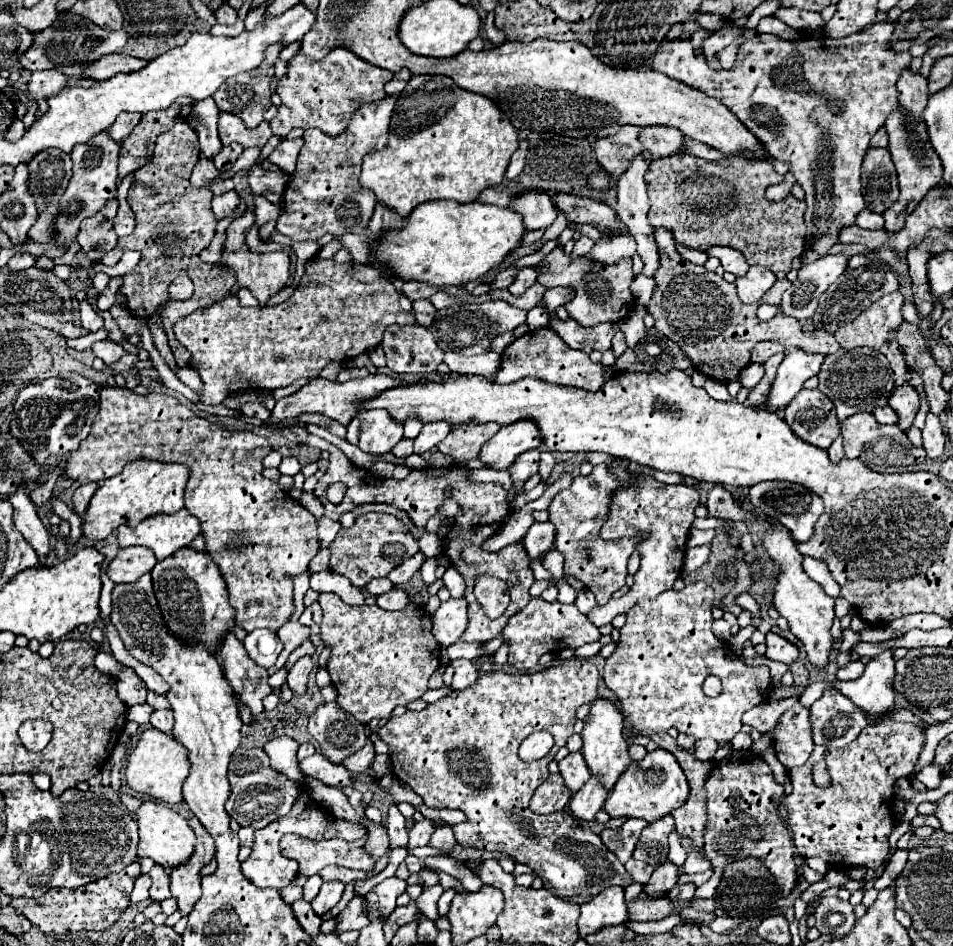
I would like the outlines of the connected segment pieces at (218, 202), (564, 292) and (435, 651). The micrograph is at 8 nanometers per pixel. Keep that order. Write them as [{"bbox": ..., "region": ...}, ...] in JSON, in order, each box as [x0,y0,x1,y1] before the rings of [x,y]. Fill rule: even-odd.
[{"bbox":[213,190,241,220],"region":[[[231,190],[231,192],[227,192],[227,194],[221,194],[221,196],[215,196],[215,198],[213,198],[215,218],[217,218],[217,220],[223,220],[223,218],[231,216],[231,214],[237,210],[239,202],[241,202],[241,198],[237,196],[235,190]]]},{"bbox":[543,288,573,310],"region":[[[551,288],[543,296],[549,310],[555,310],[557,306],[567,304],[571,298],[573,298],[573,290],[569,290],[569,288]]]},{"bbox":[319,594,439,724],"region":[[[319,594],[319,604],[323,608],[321,622],[321,640],[331,648],[327,670],[331,674],[333,686],[337,688],[337,704],[353,714],[361,724],[369,724],[373,718],[387,720],[395,706],[407,706],[411,700],[421,698],[429,686],[429,676],[439,668],[439,644],[431,634],[431,616],[425,610],[425,604],[415,596],[409,598],[407,610],[387,612],[375,606],[349,606],[337,594]]]}]

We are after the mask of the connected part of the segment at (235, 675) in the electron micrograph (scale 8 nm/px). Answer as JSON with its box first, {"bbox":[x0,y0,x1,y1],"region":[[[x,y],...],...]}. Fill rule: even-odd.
{"bbox":[219,632,273,716],"region":[[[229,632],[221,642],[219,654],[225,668],[225,678],[229,680],[229,684],[233,684],[233,690],[251,708],[253,716],[261,714],[263,698],[273,692],[273,688],[267,684],[267,670],[257,666],[247,656],[243,642],[239,642],[233,632]]]}

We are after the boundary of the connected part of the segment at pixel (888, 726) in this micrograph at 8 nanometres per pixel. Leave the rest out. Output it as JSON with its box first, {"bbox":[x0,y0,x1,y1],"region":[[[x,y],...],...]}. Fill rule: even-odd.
{"bbox":[779,718,925,870],"region":[[[891,718],[869,724],[853,742],[849,742],[845,748],[839,748],[835,752],[829,752],[825,746],[815,746],[809,762],[789,772],[793,792],[785,796],[783,802],[779,804],[779,816],[793,832],[793,842],[797,846],[797,852],[803,858],[821,856],[833,870],[847,870],[853,866],[865,866],[877,870],[889,854],[887,838],[895,828],[893,784],[899,778],[905,778],[913,772],[923,746],[925,746],[925,734],[917,724],[895,722]],[[819,760],[825,760],[829,766],[829,774],[831,774],[829,788],[817,788],[811,782],[811,766]]]}

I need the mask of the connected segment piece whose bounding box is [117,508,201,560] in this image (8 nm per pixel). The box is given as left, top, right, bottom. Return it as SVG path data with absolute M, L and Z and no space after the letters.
M185 508L175 512L175 514L157 514L153 518L147 518L143 520L139 526L135 528L129 528L129 526L119 526L117 528L117 538L119 538L119 546L121 548L129 548L129 546L147 546L153 550L155 558L157 560L165 560L169 558L171 554L175 554L177 550L189 546L193 542L195 536L201 534L201 528L199 528L199 520L195 516L191 516Z

